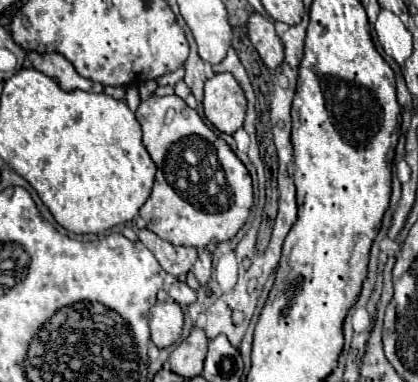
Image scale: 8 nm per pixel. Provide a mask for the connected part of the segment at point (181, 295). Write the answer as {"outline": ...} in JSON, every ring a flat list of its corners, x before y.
{"outline":[[173,280,169,286,167,286,167,294,179,304,179,306,189,306,191,302,195,302,195,290,191,290,185,282,179,282,179,280]]}

